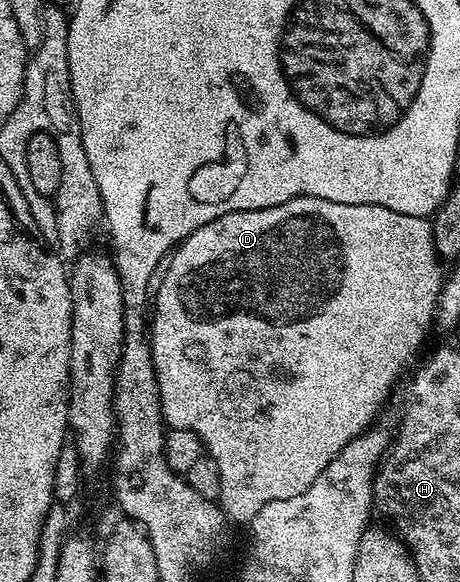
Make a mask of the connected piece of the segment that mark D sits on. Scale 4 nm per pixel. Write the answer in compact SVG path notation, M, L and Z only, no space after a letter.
M293 198L272 208L237 210L220 216L204 224L204 228L196 228L196 232L185 238L173 253L160 292L152 299L152 329L149 331L162 416L167 427L196 432L205 453L216 460L216 468L220 468L222 487L216 501L222 507L222 513L231 523L249 524L264 504L300 496L300 492L308 489L316 476L328 468L330 461L369 427L366 425L385 404L394 381L395 386L399 381L402 365L421 348L430 330L430 322L432 326L435 321L438 294L444 281L444 266L434 246L434 227L430 218L404 216L404 212L392 212L392 208L336 204L327 198Z

